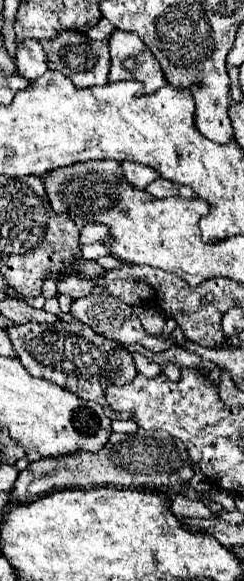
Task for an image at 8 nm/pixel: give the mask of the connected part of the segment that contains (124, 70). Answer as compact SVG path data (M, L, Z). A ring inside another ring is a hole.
M114 31L110 37L110 57L110 81L140 81L146 93L154 93L166 83L158 61L134 33Z

